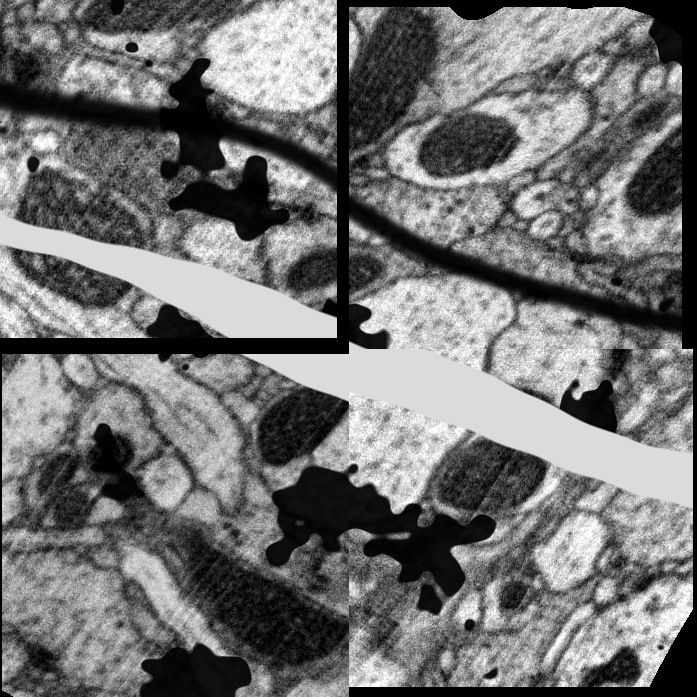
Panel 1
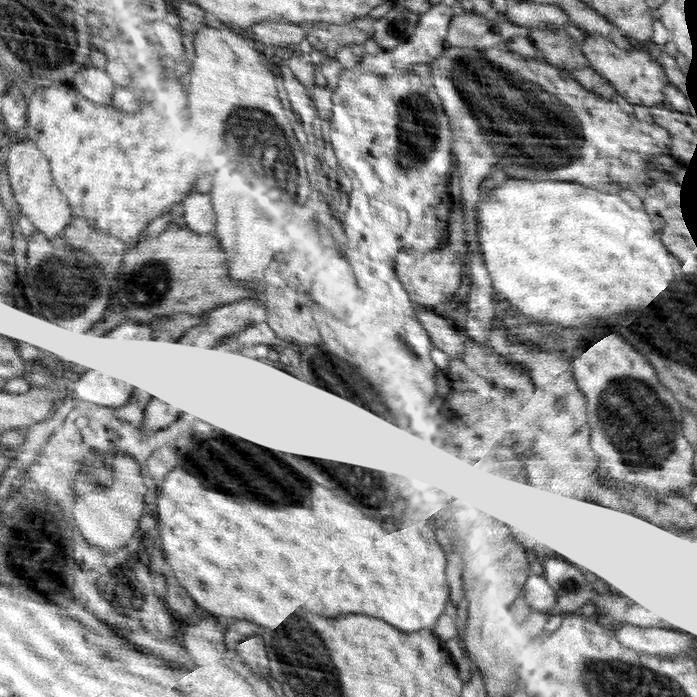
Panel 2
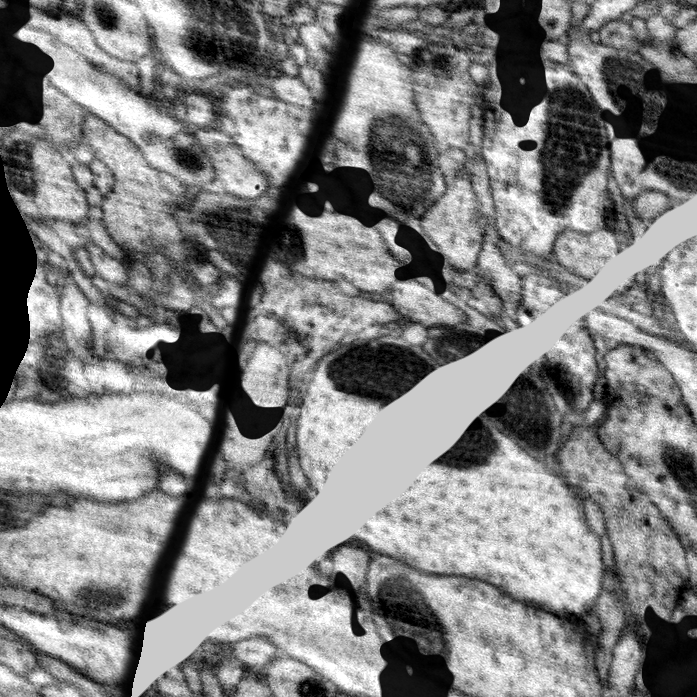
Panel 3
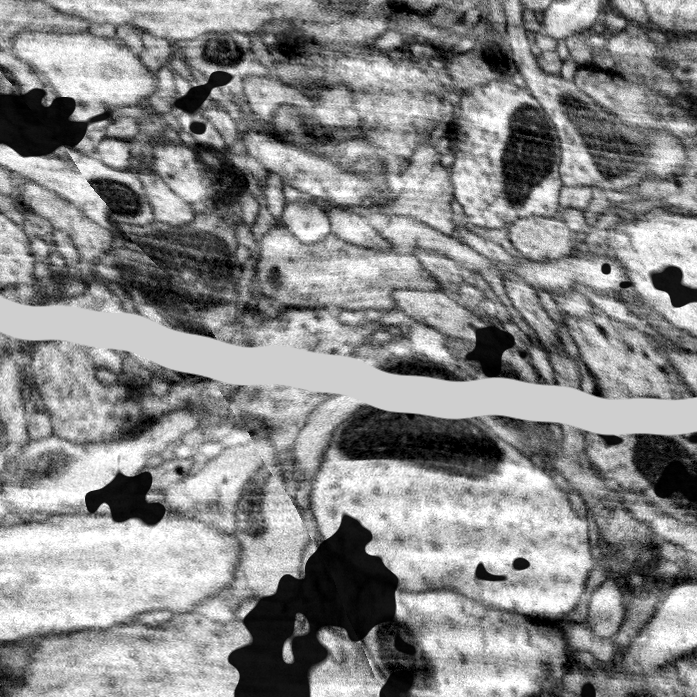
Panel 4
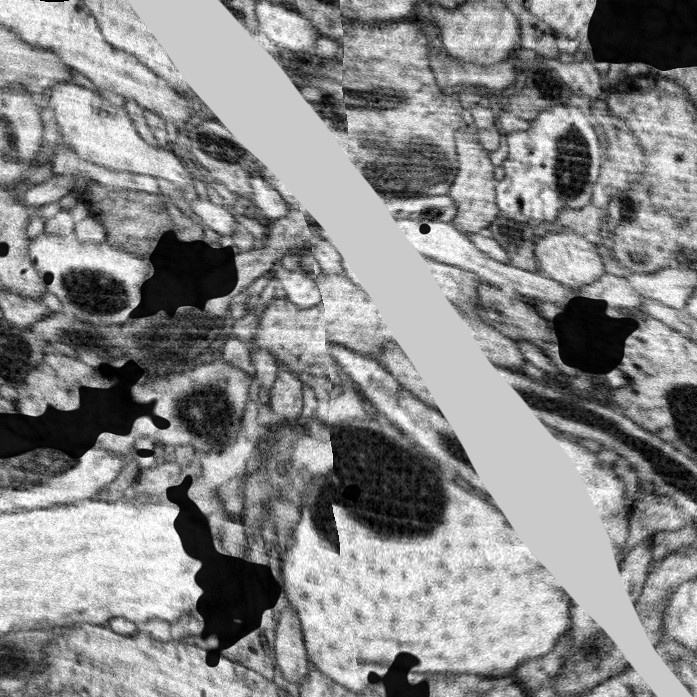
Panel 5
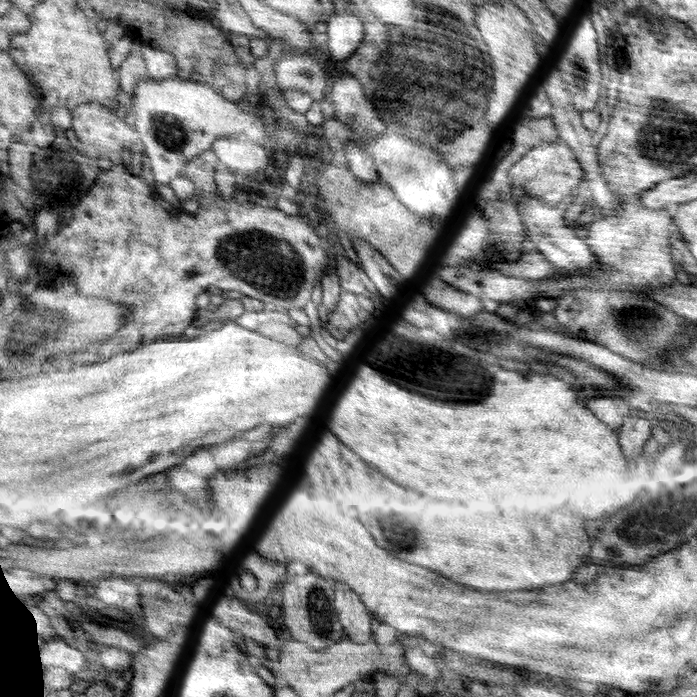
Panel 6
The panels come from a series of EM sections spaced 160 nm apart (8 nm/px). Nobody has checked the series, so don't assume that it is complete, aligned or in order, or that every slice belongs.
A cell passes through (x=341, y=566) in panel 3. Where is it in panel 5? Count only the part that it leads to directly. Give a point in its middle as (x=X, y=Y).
(x=291, y=651)

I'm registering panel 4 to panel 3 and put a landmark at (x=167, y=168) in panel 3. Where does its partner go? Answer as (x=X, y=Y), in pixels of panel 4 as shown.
(x=114, y=232)

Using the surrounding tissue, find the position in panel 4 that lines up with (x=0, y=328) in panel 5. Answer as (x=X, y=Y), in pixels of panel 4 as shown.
(x=52, y=260)

